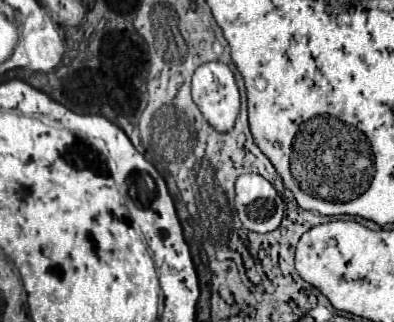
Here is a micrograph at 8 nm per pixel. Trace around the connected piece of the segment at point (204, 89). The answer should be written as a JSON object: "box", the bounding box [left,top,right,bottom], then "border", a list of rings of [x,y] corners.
{"box":[191,64,239,132],"border":[[[201,64],[193,74],[191,96],[203,118],[217,132],[229,132],[233,128],[239,114],[239,90],[227,64]]]}

